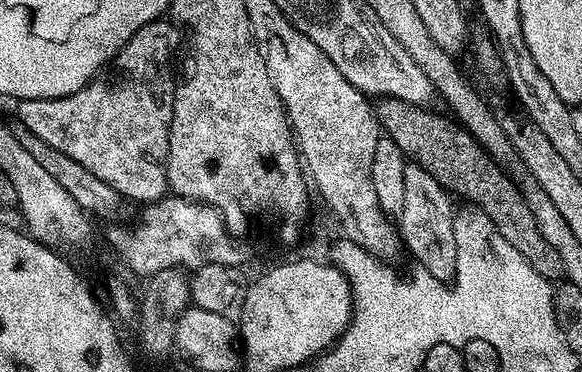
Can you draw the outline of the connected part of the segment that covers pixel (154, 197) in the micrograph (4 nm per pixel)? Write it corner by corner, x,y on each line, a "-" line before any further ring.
164,21
143,26
112,59
111,69
132,74
132,78
111,82
101,77
70,96
26,98
19,103
25,129
78,160
82,168
90,168
98,180
106,180
125,199
133,198
139,204
159,202
169,193
168,145
178,82
174,74
172,78
168,42
181,41
182,34

